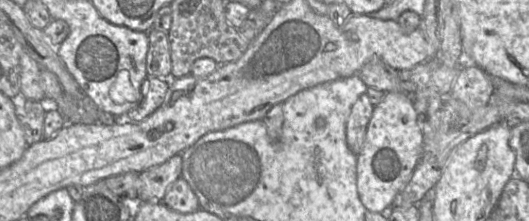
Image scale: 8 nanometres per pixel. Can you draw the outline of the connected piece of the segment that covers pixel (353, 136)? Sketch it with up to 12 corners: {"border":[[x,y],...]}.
{"border":[[366,93],[351,108],[346,141],[357,156],[374,105]]}

